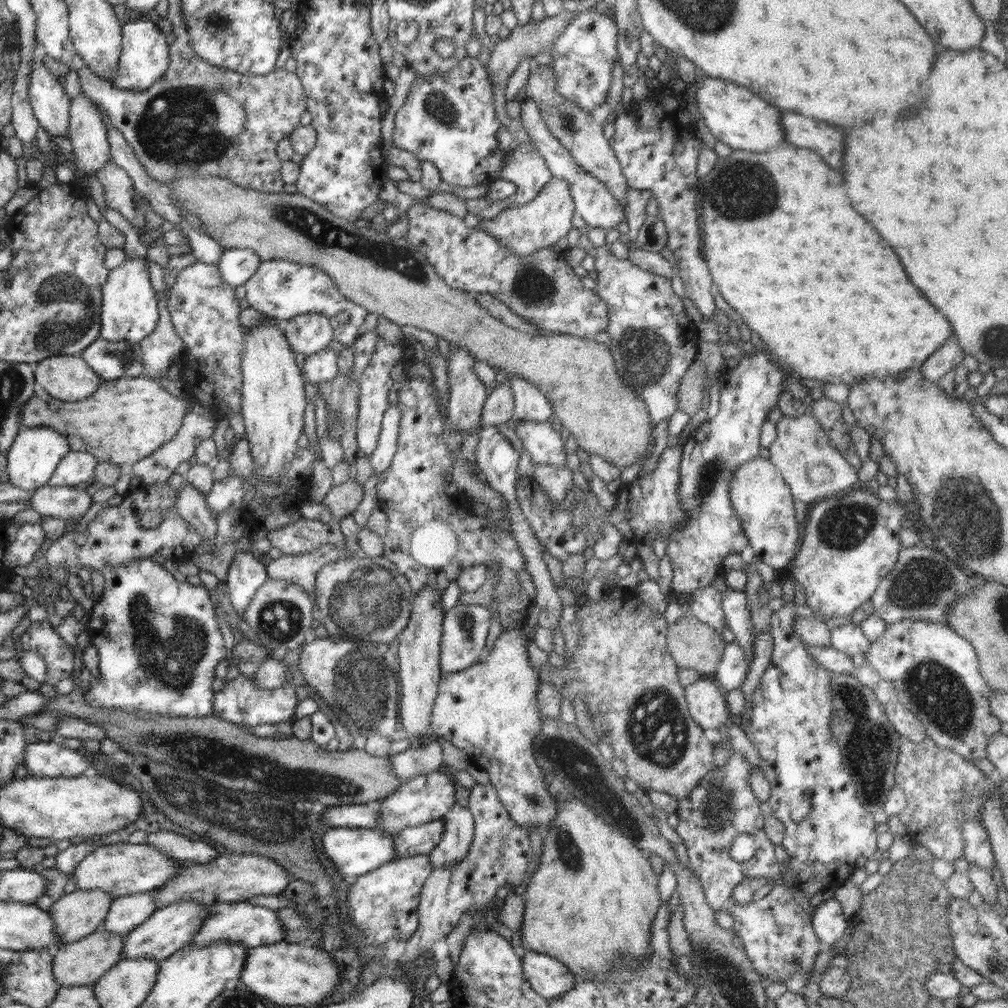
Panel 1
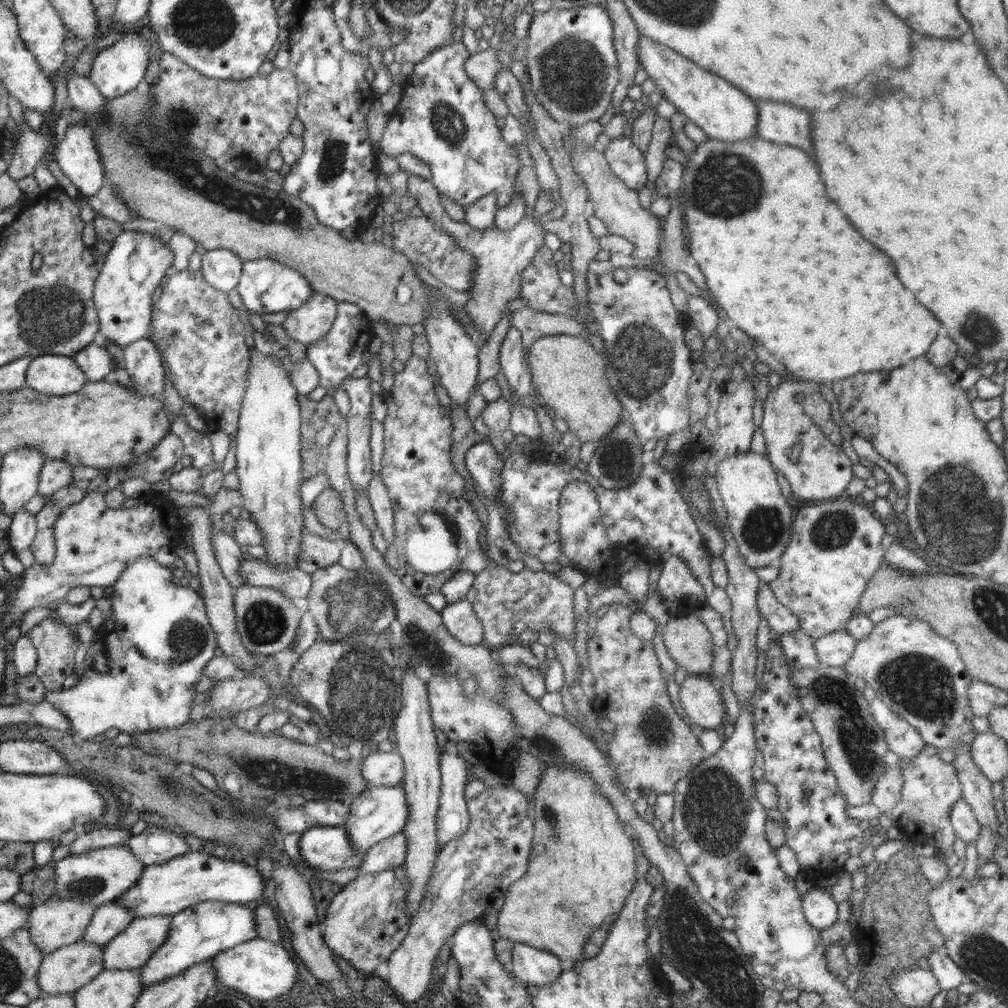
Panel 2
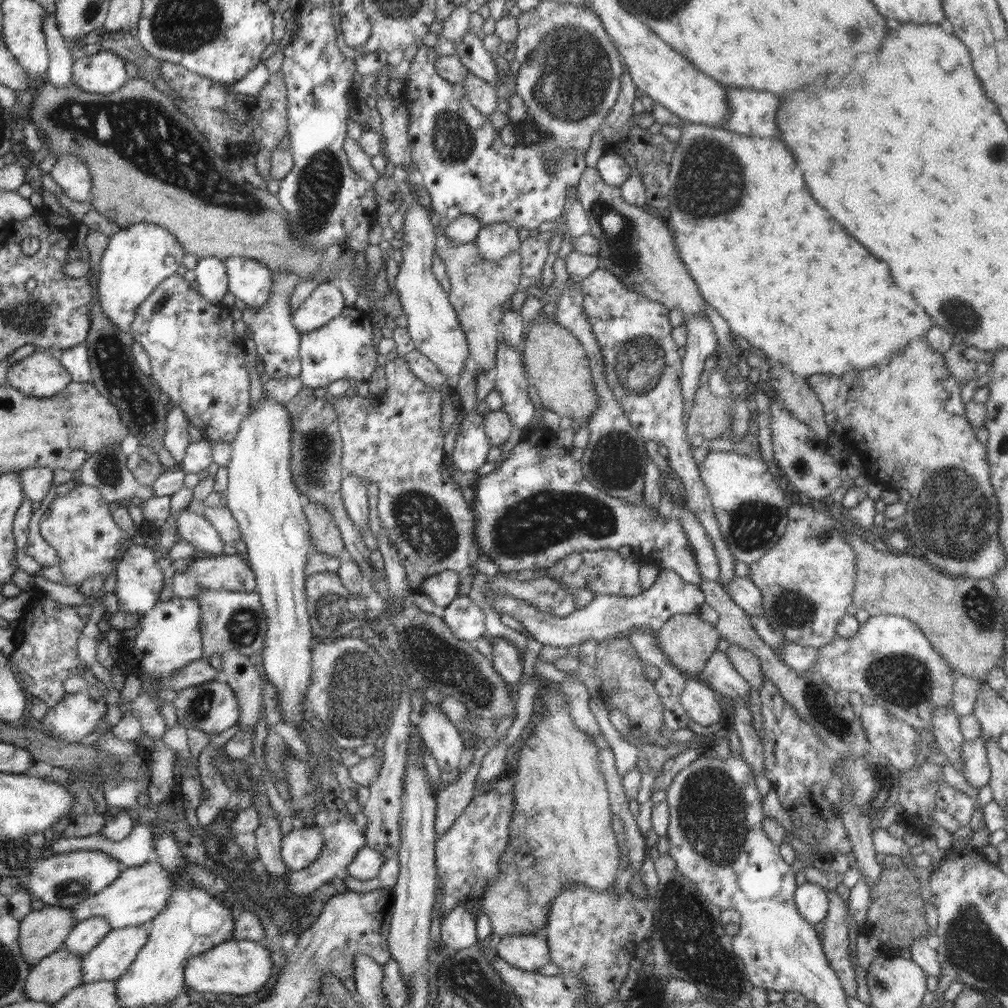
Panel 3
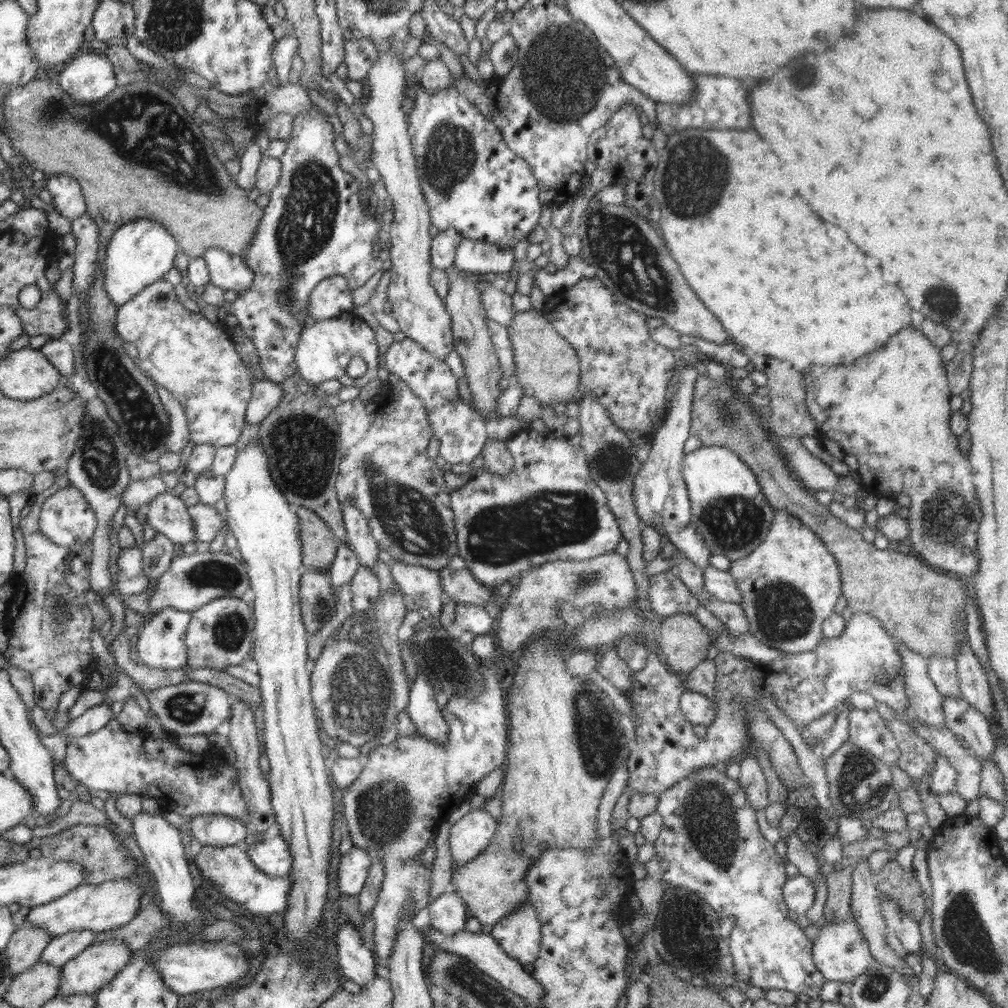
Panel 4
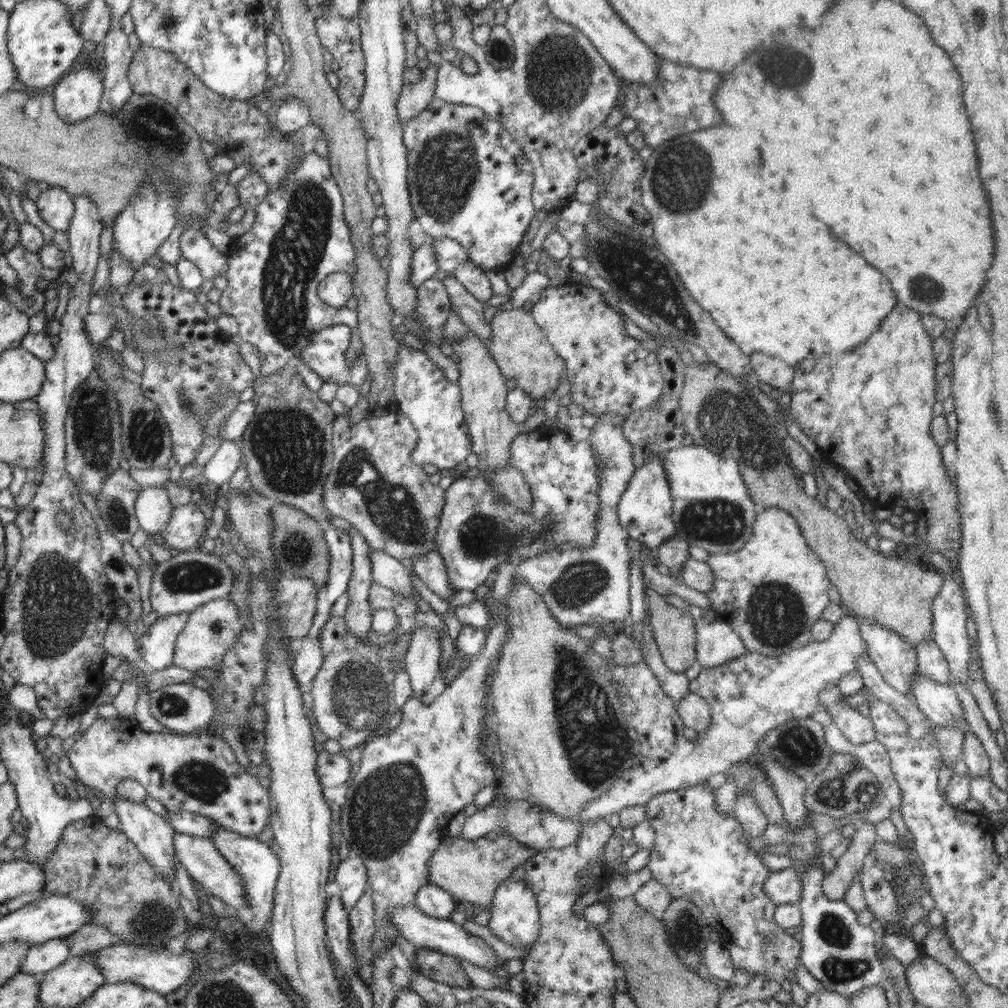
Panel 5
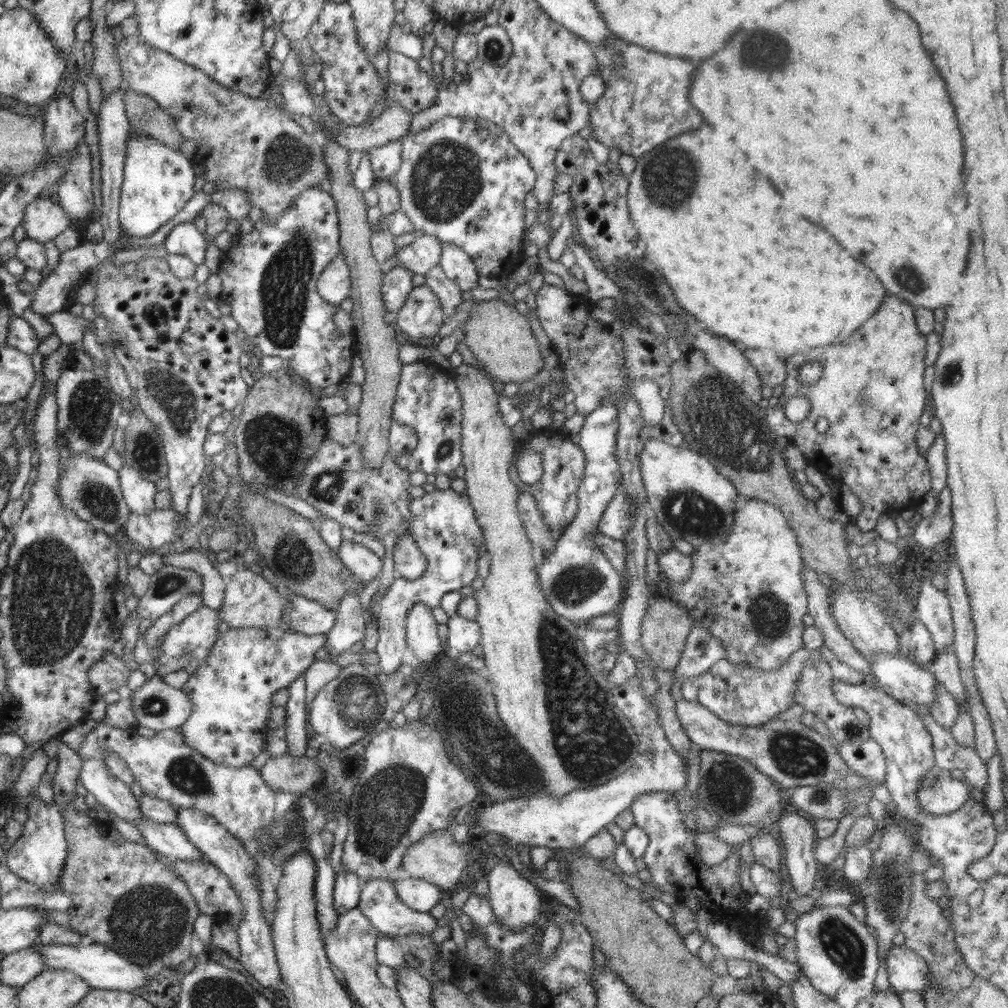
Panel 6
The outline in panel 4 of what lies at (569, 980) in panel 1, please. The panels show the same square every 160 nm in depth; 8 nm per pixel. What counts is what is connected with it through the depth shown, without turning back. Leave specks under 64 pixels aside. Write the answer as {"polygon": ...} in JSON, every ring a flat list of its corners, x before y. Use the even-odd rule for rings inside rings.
{"polygon":[[528,902,497,920,489,935,522,966,534,962,540,952,541,922]]}

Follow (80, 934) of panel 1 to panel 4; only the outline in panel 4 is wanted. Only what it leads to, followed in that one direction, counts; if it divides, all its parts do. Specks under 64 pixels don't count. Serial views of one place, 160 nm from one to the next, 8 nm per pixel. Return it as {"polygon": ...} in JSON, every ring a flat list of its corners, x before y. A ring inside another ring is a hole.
{"polygon":[[24,923,14,931,6,945,8,969,12,975,24,973,41,962,44,947,51,942,51,934,45,928]]}

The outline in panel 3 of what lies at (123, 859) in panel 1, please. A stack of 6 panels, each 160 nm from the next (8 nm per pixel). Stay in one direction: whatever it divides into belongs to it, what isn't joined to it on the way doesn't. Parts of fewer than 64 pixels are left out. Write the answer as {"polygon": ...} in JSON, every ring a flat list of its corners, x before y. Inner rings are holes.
{"polygon":[[76,851,42,858,20,886,30,893,32,900,40,899,45,906,70,908,108,888,122,872,120,863,102,851]]}

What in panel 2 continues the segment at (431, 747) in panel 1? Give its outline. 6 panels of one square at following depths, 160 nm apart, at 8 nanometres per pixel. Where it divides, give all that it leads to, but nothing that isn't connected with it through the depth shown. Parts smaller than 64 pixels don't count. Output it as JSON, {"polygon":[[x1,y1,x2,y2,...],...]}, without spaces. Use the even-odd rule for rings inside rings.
{"polygon":[[396,750,372,751,363,760,361,775,370,787,396,786,404,778,402,757]]}

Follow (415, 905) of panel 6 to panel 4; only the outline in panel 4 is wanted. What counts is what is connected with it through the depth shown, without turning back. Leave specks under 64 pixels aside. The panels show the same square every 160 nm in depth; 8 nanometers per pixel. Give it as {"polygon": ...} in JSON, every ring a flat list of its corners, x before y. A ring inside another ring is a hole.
{"polygon":[[442,894,427,908,430,911,430,926,446,936,465,930,469,912,458,894]]}

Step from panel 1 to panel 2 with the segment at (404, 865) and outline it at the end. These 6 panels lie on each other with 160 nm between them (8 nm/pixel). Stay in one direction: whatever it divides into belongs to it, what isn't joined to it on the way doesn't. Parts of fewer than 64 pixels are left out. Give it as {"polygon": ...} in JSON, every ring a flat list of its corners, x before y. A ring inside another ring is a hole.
{"polygon":[[404,866,374,874,362,874,340,888,320,922,322,938,333,954,337,954,355,970,370,974,377,965,389,961,390,955,408,934,408,888]]}

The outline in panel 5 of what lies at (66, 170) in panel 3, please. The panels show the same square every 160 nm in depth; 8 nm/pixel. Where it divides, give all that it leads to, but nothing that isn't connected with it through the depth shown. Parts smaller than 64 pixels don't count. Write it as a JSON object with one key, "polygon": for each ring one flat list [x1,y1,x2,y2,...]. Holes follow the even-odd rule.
{"polygon":[[49,185,46,192,41,192,36,206,44,222,47,222,55,231,69,230,71,216,74,214,73,195,65,188]]}

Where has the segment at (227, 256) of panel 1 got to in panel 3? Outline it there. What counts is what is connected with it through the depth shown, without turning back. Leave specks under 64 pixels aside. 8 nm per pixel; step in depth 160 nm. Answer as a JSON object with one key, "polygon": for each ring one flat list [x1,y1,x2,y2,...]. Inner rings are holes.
{"polygon":[[210,256,199,259,195,269,196,289,212,303,221,303,228,290,228,275,222,258]]}

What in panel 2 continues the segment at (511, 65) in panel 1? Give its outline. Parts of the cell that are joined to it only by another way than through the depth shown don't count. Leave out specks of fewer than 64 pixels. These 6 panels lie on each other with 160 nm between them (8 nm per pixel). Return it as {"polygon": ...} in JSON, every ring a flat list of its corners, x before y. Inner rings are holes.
{"polygon":[[490,47,484,51,477,50,464,63,464,70,469,79,482,90,495,88,496,75,503,68,504,65,498,61,495,50]]}

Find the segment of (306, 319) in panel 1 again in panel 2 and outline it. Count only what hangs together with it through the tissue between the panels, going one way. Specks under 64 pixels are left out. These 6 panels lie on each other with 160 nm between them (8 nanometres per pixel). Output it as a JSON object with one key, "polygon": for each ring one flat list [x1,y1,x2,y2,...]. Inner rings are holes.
{"polygon":[[315,292,298,308,291,310,281,326,290,338,312,348,322,342,336,315,337,300,324,293]]}

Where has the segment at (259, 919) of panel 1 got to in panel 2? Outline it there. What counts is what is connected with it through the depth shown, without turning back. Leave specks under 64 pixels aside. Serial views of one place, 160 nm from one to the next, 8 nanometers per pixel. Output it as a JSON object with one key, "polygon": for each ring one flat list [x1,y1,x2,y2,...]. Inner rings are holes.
{"polygon":[[202,902,171,915,170,928,163,945,151,954,150,960,138,970,144,987,170,979,186,969,209,960,217,952,257,937,253,905,224,902]]}

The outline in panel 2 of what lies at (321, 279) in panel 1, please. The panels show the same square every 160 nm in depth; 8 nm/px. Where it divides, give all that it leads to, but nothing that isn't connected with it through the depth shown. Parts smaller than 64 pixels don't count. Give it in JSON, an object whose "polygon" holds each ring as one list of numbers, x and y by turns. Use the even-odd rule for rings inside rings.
{"polygon":[[272,259,244,261,237,289,246,310,259,315,280,311,290,312,310,298,312,293,315,293,303,274],[337,301,337,315,331,329,323,336,322,342,305,352,308,361,320,375,320,387,330,389,338,386,351,376,354,369,362,365,362,353,374,336,372,321,360,308,344,301]]}

